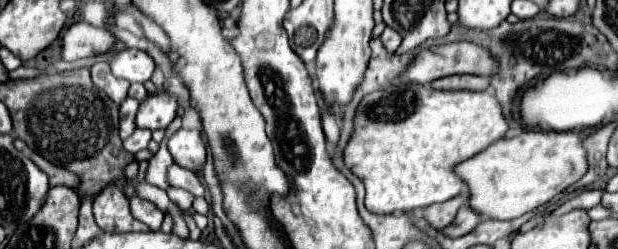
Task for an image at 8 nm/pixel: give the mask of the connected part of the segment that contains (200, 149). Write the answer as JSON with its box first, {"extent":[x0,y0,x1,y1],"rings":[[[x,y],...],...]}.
{"extent":[168,128,206,172],"rings":[[[180,128],[168,138],[168,150],[176,164],[192,172],[198,172],[200,166],[206,162],[206,146],[202,142],[200,130]]]}

